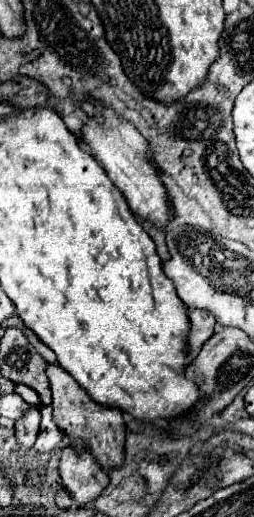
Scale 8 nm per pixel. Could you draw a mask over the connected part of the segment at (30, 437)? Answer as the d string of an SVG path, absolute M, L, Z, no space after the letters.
M32 408L30 416L26 416L26 420L16 422L18 444L24 448L32 448L36 442L36 436L38 436L38 426L40 426L40 412L38 412L38 408Z

